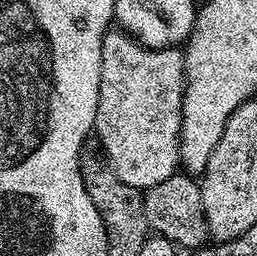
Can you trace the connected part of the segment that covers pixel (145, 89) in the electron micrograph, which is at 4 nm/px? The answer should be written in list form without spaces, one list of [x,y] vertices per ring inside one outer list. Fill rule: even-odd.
[[[119,29],[104,34],[94,135],[104,158],[126,185],[147,189],[177,174],[183,96],[184,53],[180,47],[143,47]]]

